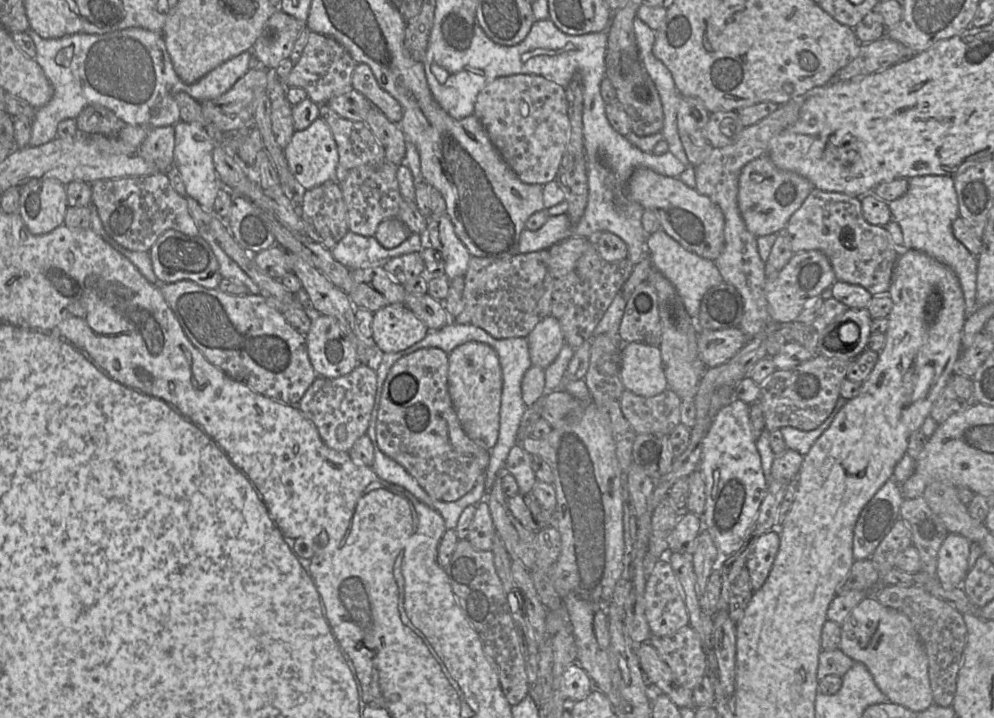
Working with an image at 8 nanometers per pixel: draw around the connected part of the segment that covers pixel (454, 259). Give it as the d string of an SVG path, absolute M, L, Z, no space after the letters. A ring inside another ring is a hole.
M445 213L430 214L427 218L426 242L438 250L444 260L444 274L451 280L464 276L471 255L454 232L453 224Z

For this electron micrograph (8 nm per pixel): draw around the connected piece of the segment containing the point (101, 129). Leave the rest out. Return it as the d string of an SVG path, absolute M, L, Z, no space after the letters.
M100 105L85 107L76 117L79 131L116 136L127 124L111 110Z

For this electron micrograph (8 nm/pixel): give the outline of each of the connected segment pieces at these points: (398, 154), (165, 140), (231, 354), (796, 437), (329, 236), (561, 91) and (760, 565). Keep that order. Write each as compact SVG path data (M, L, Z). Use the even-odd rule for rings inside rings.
M374 106L371 107L371 109L369 110L365 119L365 123L371 129L376 139L383 147L385 151L386 161L393 163L397 166L401 163L404 163L404 157L406 152L406 140L405 134L403 133L400 126L394 122L391 122L379 109Z
M174 126L150 128L139 149L142 156L154 163L160 171L167 172L174 166Z
M190 280L159 284L161 293L190 342L214 366L253 391L289 405L297 405L316 379L309 360L305 336L295 330L283 314L260 294L230 295L208 289Z
M840 396L828 418L814 430L803 431L790 426L780 428L779 430L782 433L787 449L797 451L802 456L805 456L817 438L830 426L839 410L846 402L847 399Z
M327 181L301 191L300 217L304 233L331 250L349 231L347 208L339 183Z
M540 75L498 77L478 93L473 114L523 183L545 185L556 178L570 129L565 88Z
M773 530L764 533L756 541L746 561L753 591L759 590L766 581L779 545L779 533Z

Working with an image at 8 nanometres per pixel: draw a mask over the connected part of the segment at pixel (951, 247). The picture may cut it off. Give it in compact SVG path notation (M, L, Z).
M944 175L915 176L908 179L908 184L908 190L903 196L888 202L892 220L900 225L903 233L902 250L913 249L921 251L953 270L959 279L963 291L965 299L965 315L966 318L968 318L978 309L976 301L978 263L977 257L974 256L959 240L957 240L952 232L952 223L959 216L959 206L954 187L954 178Z

